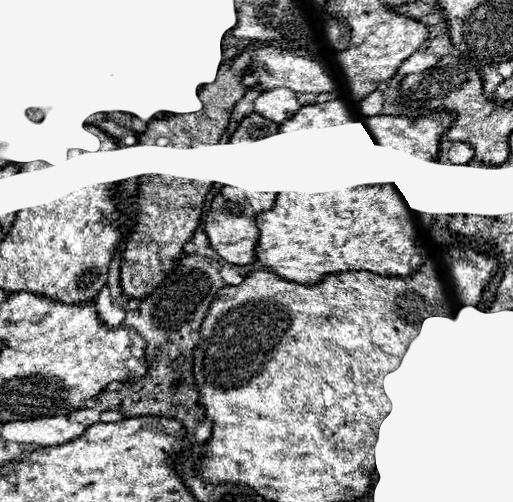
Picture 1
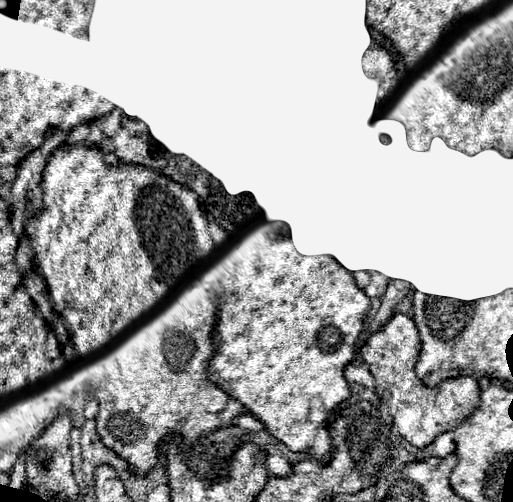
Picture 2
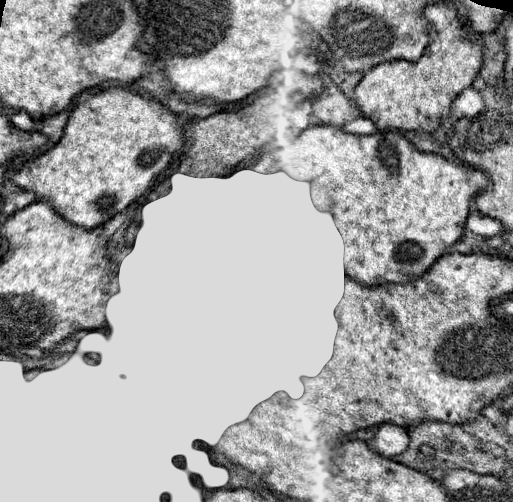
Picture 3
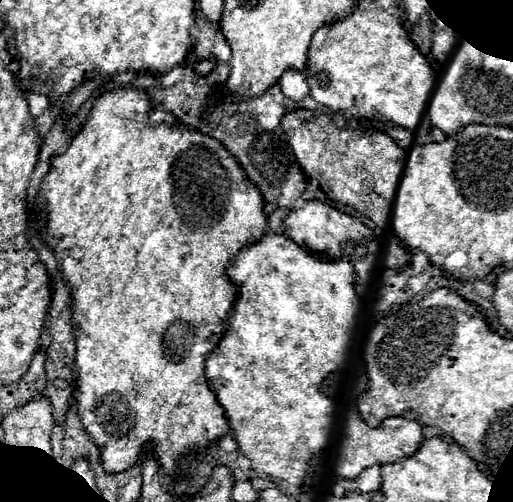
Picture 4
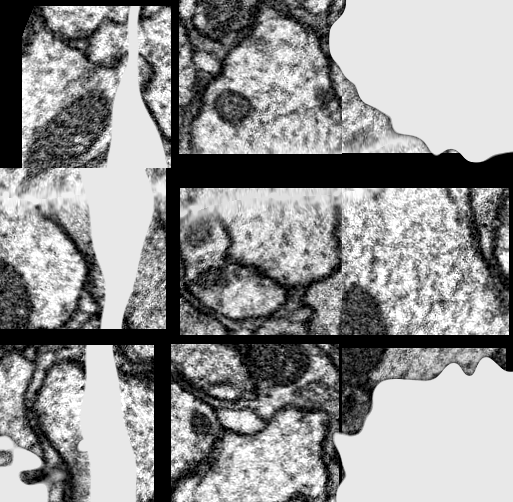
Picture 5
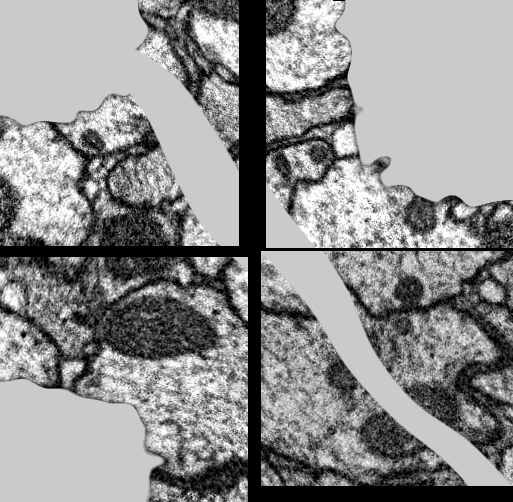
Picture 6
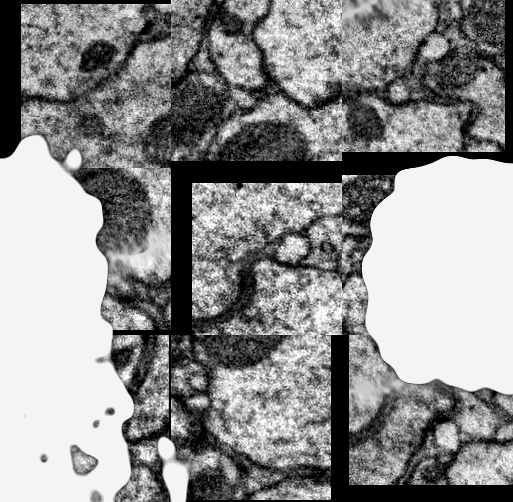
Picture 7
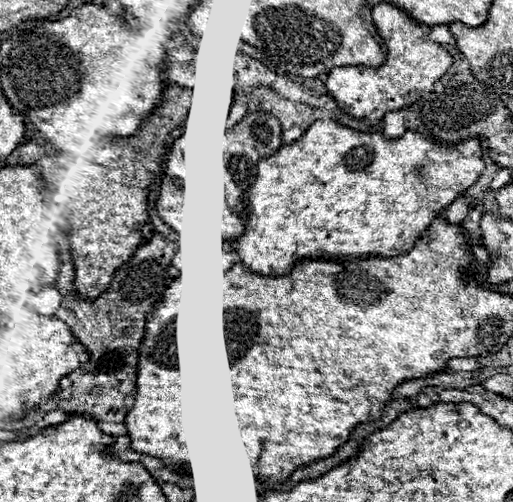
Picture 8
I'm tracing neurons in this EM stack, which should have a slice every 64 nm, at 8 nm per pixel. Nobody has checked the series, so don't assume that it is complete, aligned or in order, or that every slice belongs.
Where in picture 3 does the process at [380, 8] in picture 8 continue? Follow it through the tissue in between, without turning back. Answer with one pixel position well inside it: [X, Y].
[423, 96]

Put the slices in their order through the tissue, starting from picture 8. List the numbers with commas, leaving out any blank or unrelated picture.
8, 2, 4, 5, 1, 6, 7, 3

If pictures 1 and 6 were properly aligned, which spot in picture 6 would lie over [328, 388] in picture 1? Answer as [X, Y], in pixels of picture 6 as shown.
[204, 393]

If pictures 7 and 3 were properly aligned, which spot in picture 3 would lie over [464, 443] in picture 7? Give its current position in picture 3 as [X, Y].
[314, 125]

